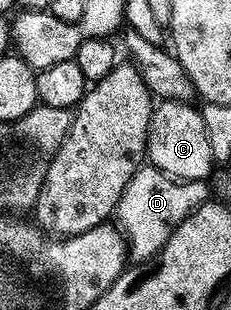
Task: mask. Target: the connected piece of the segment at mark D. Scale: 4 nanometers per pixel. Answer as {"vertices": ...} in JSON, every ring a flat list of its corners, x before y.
{"vertices":[[147,163,141,166,127,183,115,212,118,226,127,238,127,249,130,258,137,261,152,260,171,233,195,209,211,197,211,187,206,180,187,182,176,180,163,173,158,167]]}

